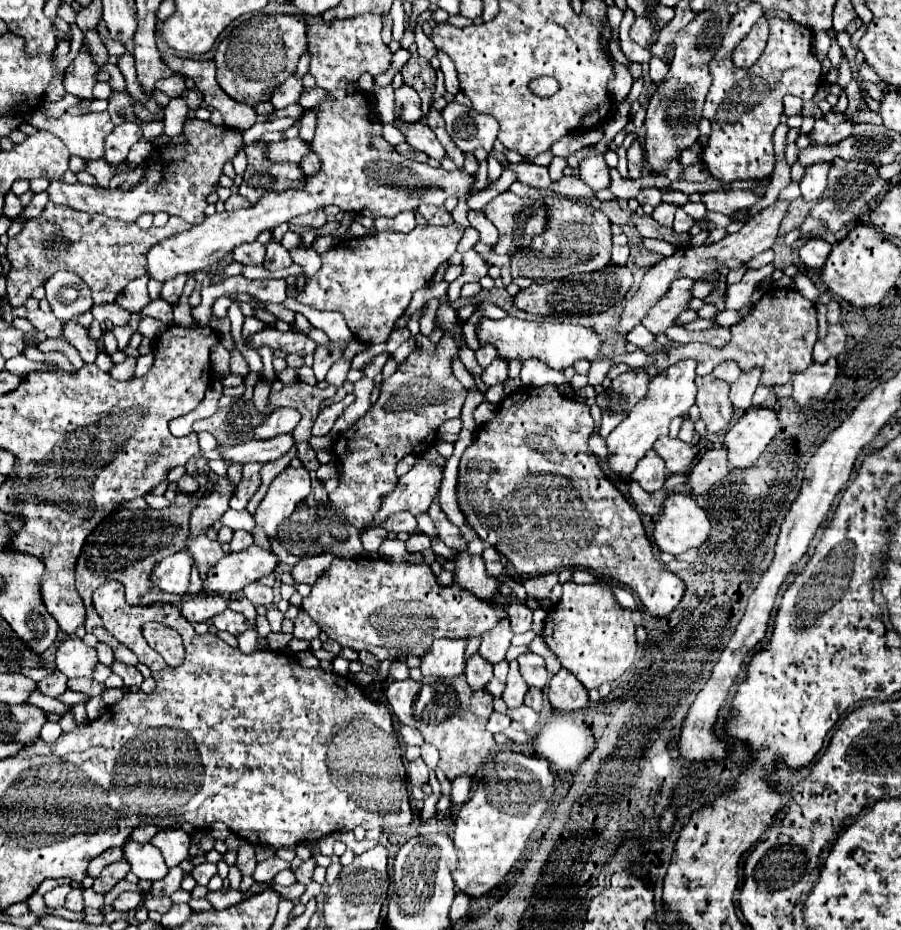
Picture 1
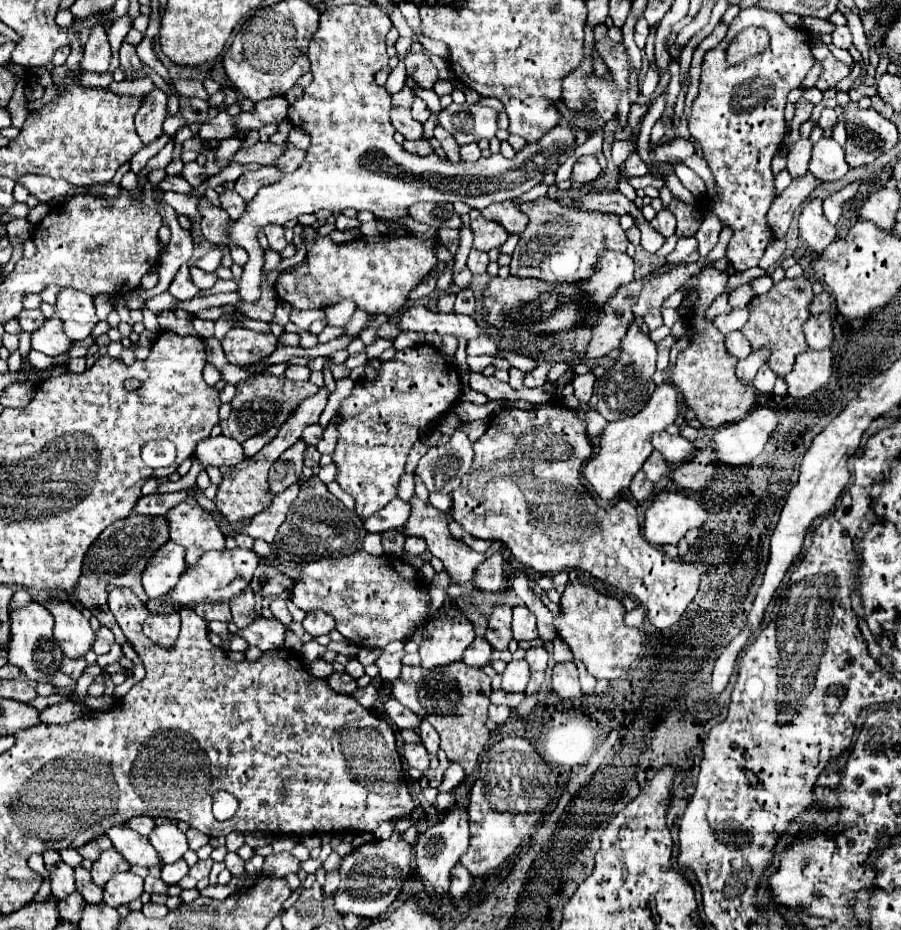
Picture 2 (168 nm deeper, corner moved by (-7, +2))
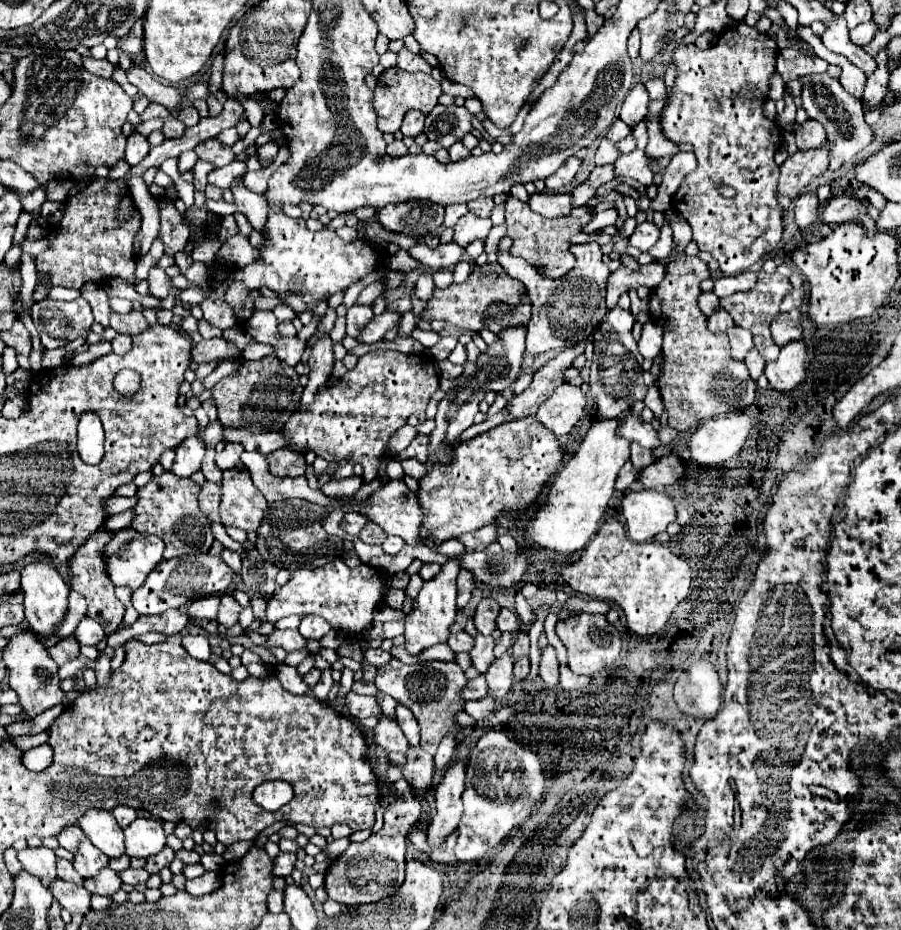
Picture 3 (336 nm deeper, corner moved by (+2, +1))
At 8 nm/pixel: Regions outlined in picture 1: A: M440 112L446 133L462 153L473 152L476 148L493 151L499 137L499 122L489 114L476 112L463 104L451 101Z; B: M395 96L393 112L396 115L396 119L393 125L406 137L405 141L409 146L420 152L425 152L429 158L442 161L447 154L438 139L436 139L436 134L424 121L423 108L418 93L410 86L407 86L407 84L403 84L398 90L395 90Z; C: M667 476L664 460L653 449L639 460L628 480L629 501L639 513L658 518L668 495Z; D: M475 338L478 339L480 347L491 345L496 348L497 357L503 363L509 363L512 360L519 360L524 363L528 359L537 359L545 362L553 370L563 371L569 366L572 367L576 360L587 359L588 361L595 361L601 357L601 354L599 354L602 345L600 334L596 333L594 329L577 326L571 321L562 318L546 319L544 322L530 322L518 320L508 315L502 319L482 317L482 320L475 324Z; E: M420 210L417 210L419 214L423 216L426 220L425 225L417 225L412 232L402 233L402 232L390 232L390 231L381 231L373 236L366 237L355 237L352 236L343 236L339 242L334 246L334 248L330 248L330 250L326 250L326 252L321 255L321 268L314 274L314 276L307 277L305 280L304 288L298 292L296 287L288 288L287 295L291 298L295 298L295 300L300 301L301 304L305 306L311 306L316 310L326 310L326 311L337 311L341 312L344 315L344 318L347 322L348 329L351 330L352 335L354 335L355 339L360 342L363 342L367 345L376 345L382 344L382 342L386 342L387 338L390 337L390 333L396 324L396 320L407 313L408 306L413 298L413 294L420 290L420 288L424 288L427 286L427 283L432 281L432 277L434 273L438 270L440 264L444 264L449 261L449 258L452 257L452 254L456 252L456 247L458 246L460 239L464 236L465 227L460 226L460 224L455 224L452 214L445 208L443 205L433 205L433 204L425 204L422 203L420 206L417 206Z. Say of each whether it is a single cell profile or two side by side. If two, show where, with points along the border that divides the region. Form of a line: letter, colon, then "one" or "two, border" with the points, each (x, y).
A: one
B: two, border (396, 118), (398, 117), (403, 121), (409, 122), (423, 120)
C: two, border (629, 479), (637, 481), (648, 492), (665, 488)
D: one
E: two, border (426, 224), (440, 225), (454, 224)

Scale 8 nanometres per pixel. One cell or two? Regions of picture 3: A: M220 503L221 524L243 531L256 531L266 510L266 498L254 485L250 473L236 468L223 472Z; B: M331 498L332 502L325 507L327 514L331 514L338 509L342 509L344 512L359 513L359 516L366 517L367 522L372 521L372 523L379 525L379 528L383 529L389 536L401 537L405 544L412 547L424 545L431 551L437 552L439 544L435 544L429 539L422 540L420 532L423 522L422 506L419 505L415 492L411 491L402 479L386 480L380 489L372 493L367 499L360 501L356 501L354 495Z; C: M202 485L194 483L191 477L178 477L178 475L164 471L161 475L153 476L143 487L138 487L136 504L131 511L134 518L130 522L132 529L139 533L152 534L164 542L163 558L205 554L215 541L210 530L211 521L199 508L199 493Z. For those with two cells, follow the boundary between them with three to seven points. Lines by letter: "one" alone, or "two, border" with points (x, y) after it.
A: one
B: one
C: one

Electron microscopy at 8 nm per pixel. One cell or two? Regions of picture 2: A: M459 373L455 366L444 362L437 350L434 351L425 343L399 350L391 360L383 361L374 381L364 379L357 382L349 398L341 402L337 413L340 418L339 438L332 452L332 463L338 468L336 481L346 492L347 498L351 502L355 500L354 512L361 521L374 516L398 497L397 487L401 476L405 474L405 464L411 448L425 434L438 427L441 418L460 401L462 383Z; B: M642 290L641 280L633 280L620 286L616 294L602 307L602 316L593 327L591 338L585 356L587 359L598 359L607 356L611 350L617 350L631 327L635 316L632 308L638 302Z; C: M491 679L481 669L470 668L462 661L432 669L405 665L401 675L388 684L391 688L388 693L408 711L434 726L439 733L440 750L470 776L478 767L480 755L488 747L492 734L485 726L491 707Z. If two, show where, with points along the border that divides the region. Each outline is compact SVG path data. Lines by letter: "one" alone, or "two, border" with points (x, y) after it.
A: one
B: one
C: one

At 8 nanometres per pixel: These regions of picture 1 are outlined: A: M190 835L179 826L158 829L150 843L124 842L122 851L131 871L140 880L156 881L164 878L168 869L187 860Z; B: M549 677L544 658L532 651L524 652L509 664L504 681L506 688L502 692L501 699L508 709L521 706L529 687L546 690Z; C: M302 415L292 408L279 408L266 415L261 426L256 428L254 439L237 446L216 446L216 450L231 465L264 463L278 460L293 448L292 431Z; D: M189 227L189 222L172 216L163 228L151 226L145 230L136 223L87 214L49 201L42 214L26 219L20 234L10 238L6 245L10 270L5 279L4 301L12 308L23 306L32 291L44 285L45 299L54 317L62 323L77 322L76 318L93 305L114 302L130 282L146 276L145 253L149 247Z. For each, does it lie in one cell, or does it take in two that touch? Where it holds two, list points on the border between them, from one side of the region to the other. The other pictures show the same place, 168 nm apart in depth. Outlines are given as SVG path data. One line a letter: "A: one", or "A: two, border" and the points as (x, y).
A: two, border (148, 843), (151, 843), (161, 853), (164, 862), (169, 868)
B: two, border (517, 660), (520, 675), (528, 687)
C: two, border (291, 433), (286, 432), (265, 439), (254, 439)
D: two, border (42, 284), (58, 270), (71, 271), (90, 290), (93, 304)

